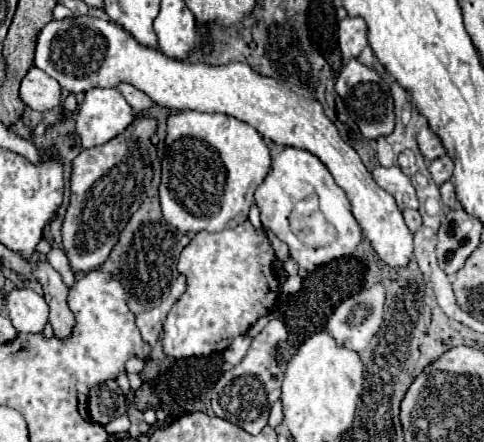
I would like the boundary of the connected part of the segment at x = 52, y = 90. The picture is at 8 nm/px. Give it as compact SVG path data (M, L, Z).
M31 67L21 81L21 99L35 111L49 111L61 103L61 87L47 73Z

